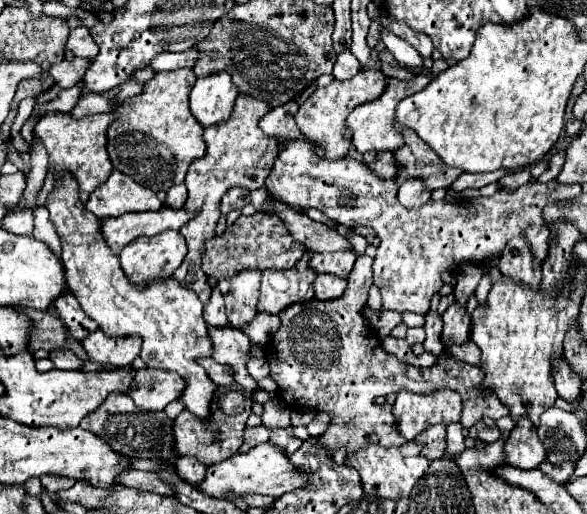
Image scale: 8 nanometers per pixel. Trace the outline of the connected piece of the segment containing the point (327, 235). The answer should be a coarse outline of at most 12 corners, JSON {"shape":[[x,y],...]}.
{"shape":[[267,199],[289,235],[309,251],[351,249],[335,229]]}

